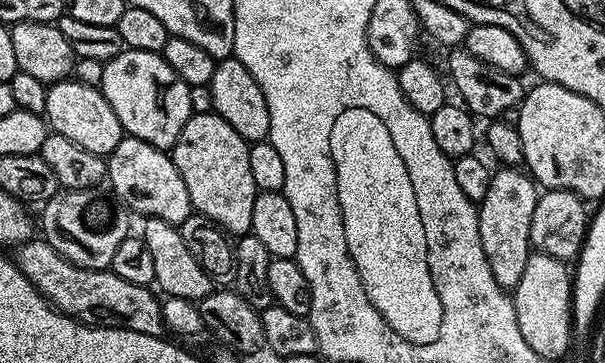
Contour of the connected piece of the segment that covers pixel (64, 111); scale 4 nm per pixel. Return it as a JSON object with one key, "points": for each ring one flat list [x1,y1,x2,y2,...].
{"points":[[72,80,55,81,48,86,46,107,43,111,48,128,58,135,66,135,66,139,78,143,78,147,83,147,86,151,94,151,94,155,107,158,126,135,122,123,118,123,118,115,114,115,114,107,106,103,104,93,99,87,95,84,87,85,84,81]]}

